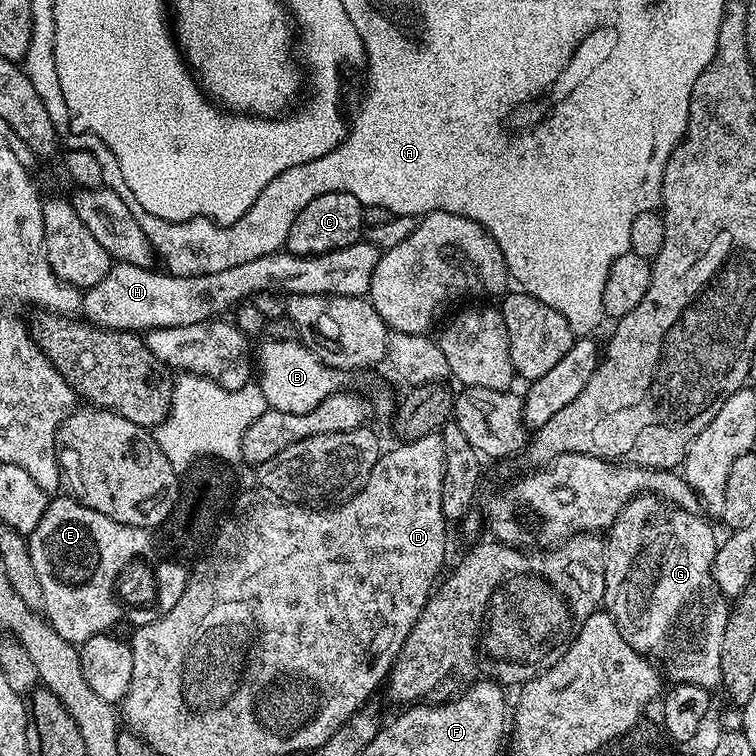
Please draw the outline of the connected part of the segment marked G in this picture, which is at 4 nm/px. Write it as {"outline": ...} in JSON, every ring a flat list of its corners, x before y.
{"outline":[[651,494,632,499,606,532,603,607,614,618,618,634,636,652,655,658,672,684,693,684,709,690,722,685,722,634,726,634,730,604,712,578,717,547,718,536,700,514,667,504]]}

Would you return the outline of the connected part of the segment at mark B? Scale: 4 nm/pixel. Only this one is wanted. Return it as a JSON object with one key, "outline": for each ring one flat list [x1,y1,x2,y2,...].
{"outline":[[265,339,258,352,258,387,263,392,269,408,283,413,309,413,333,392,341,391,347,384,347,373,326,366,301,341]]}

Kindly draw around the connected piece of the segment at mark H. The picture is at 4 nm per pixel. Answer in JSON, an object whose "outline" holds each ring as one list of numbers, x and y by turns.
{"outline":[[357,242,317,256,295,256,293,252,281,250,254,258,254,262,242,262,242,266,230,266,230,270,197,276,174,276,166,270,156,272,155,267,116,262,102,282,83,293,82,316,97,328,144,334,153,328,215,320,226,314,223,312,231,313,237,306,251,301,258,292,367,297,381,255,381,249,367,242]]}

